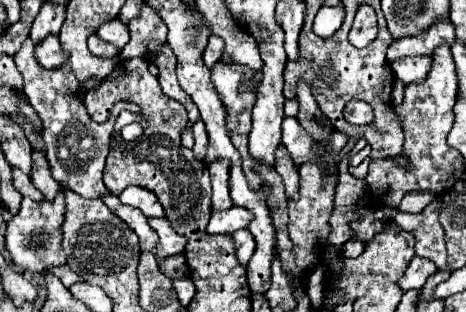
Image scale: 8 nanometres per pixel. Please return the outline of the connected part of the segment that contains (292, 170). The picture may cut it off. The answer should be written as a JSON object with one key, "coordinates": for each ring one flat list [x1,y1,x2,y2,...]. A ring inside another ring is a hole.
{"coordinates":[[284,144,278,146,274,156,276,156,276,168,274,170,280,174,280,178,286,186,286,196,296,200,296,196,298,196,298,168,294,166,292,156,288,156]]}

